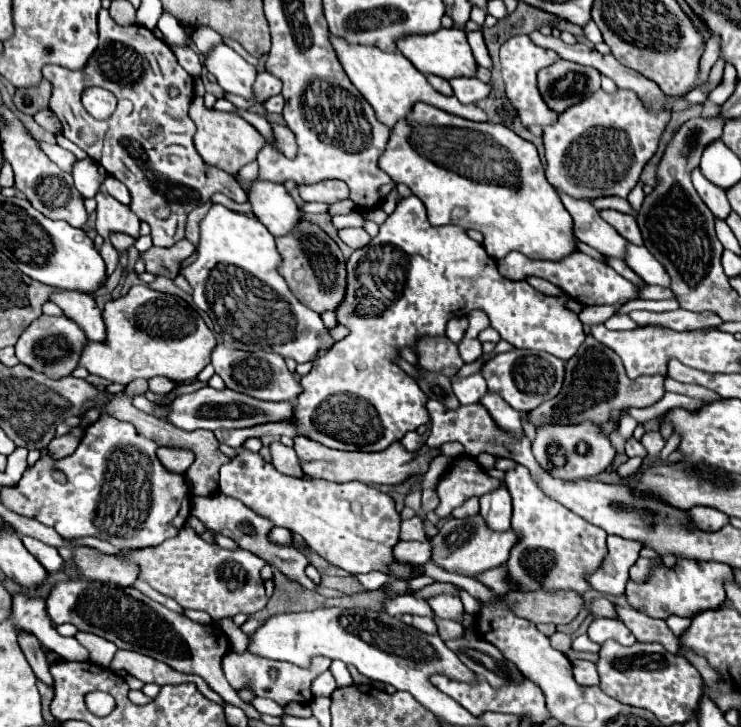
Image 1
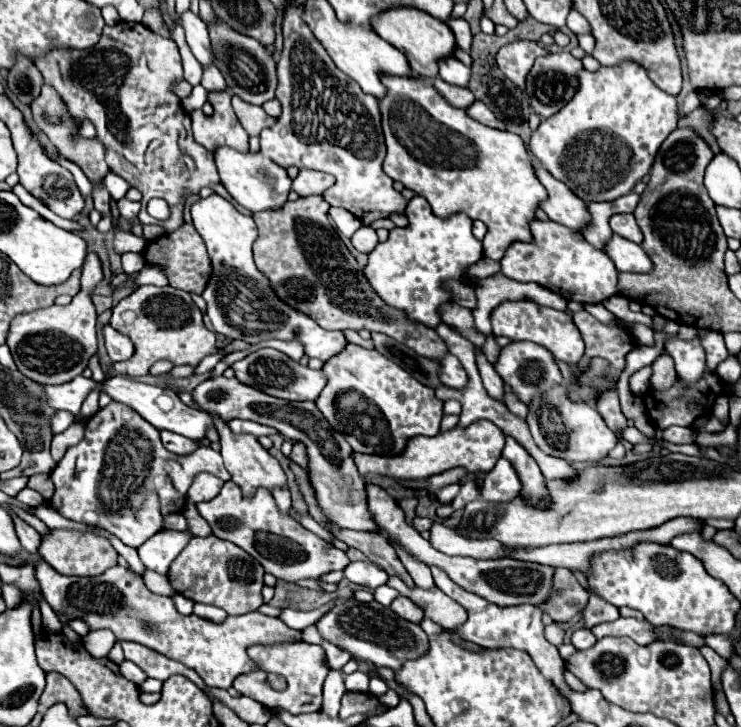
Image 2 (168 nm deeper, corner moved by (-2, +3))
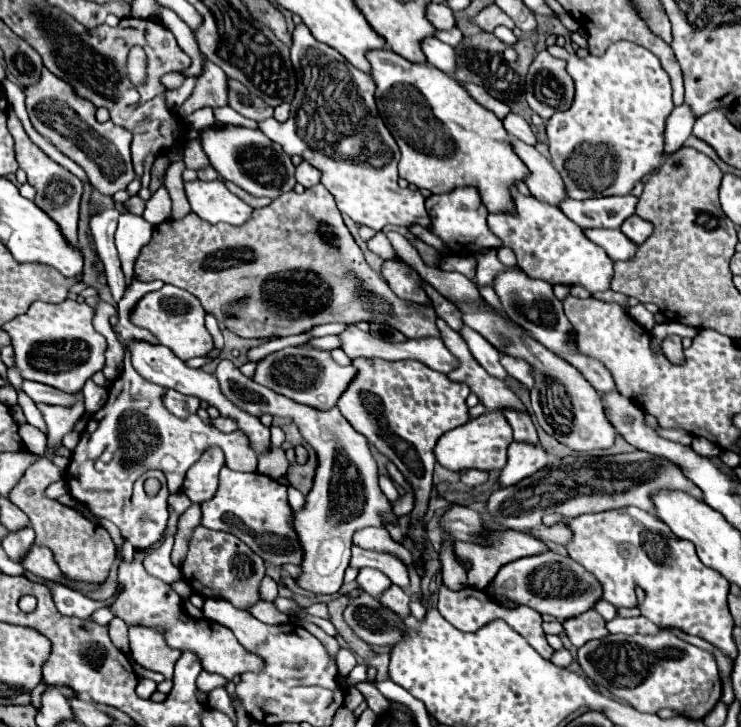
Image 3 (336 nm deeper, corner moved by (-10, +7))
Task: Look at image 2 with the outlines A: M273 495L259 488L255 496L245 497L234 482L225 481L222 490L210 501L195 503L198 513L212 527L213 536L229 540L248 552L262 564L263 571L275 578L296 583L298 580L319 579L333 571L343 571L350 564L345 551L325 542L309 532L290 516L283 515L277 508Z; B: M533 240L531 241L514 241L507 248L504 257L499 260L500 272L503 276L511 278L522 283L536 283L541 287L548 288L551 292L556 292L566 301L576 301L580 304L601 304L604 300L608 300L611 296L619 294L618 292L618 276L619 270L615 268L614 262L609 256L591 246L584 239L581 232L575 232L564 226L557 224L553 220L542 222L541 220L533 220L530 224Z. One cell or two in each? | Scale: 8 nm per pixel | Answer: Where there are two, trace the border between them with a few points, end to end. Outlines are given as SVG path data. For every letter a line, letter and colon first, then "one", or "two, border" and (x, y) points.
A: one
B: one

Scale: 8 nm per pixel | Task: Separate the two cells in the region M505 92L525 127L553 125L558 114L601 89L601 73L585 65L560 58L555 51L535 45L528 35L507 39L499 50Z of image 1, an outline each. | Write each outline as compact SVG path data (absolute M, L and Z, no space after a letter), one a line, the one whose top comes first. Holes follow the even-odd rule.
M515 35L511 39L507 39L499 50L500 69L505 86L505 92L518 113L519 119L525 127L530 128L532 125L538 125L542 128L547 125L553 125L558 120L558 114L546 106L546 102L541 98L537 86L537 74L542 68L546 68L560 56L555 51L544 49L535 45L531 37L528 35Z
M560 58L539 70L537 86L546 106L555 113L562 113L601 89L601 73Z

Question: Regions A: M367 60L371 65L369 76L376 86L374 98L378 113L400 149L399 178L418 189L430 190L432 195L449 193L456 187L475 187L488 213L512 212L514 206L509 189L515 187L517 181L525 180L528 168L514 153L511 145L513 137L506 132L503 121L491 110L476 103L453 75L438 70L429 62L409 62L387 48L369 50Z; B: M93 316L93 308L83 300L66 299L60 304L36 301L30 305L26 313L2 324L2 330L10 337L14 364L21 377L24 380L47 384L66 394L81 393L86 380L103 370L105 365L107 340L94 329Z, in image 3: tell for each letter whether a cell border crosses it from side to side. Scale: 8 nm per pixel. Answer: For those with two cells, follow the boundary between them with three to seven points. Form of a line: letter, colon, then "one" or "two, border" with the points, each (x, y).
A: one
B: one

